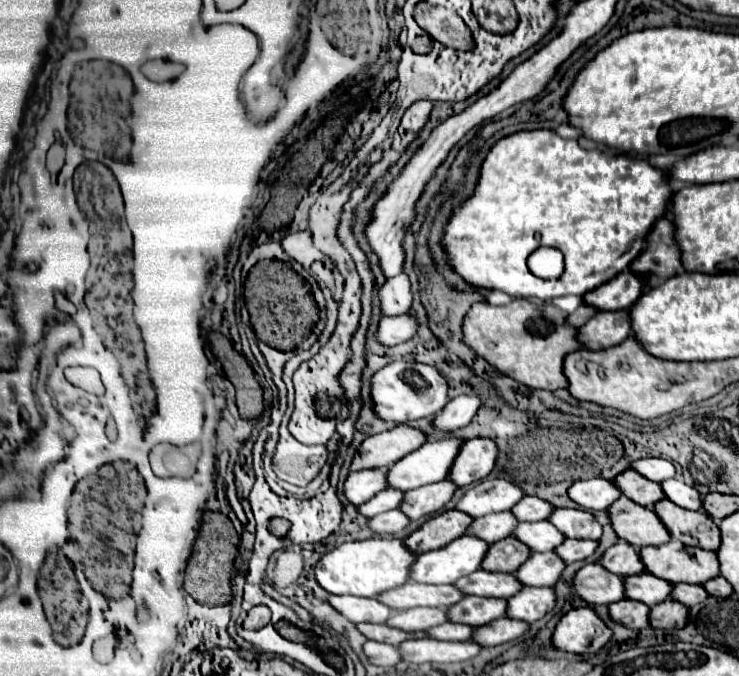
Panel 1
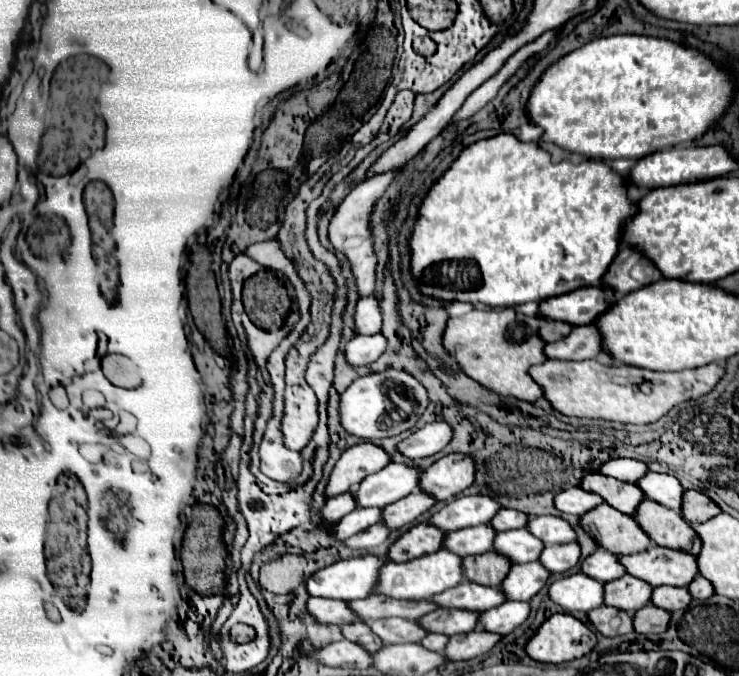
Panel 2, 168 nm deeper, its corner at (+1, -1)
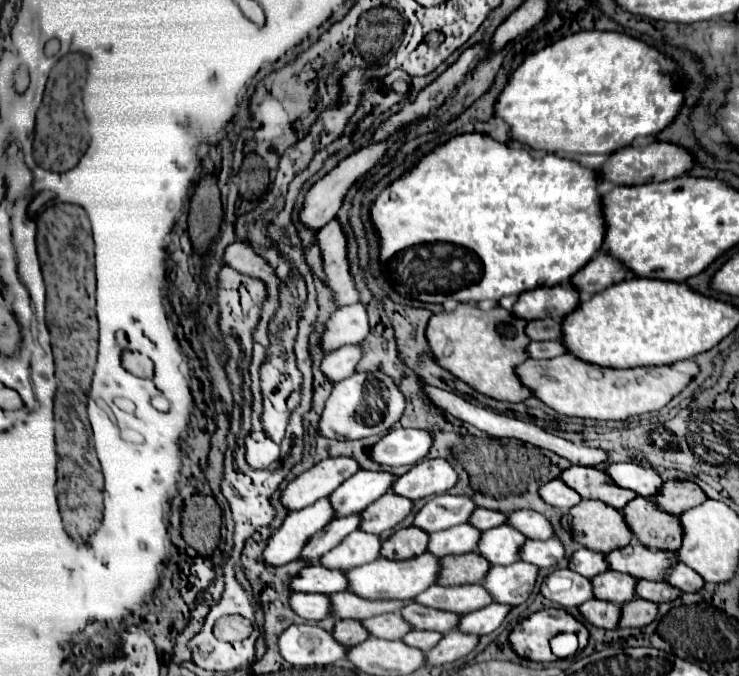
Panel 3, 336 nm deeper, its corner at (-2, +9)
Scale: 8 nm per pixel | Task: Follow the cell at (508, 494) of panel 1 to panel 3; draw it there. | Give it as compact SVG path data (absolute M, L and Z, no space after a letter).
M440 494L424 504L424 508L414 518L414 526L426 530L428 534L446 530L456 524L468 522L476 508L478 506L470 496Z

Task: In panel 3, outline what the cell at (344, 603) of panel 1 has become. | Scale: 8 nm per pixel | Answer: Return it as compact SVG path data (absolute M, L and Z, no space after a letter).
M294 592L290 596L290 606L306 620L322 620L332 614L330 598L318 592Z

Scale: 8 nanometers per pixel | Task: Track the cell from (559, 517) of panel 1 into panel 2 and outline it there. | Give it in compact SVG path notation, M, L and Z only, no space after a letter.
M535 516L529 518L525 526L535 538L541 538L545 544L567 544L575 542L573 528L557 516Z

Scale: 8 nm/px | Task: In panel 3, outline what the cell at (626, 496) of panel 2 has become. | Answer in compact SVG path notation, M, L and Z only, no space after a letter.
M570 466L560 476L570 488L580 492L582 498L594 498L602 500L608 506L622 510L636 494L632 490L624 490L616 486L612 480L608 480L608 472L598 468L586 468L586 466Z

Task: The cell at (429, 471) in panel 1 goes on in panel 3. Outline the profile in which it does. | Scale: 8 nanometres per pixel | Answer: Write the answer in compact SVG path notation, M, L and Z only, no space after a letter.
M358 470L330 496L332 506L336 508L336 516L346 516L348 512L362 512L380 496L392 492L394 482L396 476L386 470Z

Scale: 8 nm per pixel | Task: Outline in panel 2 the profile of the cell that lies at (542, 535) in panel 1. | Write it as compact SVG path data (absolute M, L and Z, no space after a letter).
M525 528L499 532L493 540L493 550L511 560L511 564L535 562L543 550L543 542L529 534Z

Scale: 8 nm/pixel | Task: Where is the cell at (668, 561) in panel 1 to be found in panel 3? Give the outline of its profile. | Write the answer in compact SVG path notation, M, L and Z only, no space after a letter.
M640 542L628 544L624 548L618 548L608 554L608 564L612 570L628 572L632 576L644 578L644 580L664 580L668 576L668 570L678 562L676 552L664 552L664 550L652 550L646 548Z

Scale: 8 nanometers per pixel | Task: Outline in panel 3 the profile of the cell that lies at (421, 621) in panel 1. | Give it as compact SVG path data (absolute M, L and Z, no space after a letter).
M400 612L392 614L380 614L374 618L368 618L362 622L364 628L368 628L370 636L384 638L384 640L402 640L410 630L414 630Z

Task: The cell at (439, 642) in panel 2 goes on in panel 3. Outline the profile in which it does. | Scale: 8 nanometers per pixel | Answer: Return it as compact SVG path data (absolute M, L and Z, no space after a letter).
M412 630L408 632L408 636L402 638L402 642L406 642L408 646L416 646L422 648L424 652L428 652L430 648L434 648L440 642L442 634L440 632L428 632L428 630Z

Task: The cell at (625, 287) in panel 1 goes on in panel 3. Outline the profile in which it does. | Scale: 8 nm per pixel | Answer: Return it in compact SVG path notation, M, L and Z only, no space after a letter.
M570 282L566 284L558 284L552 288L534 288L532 292L524 292L518 302L514 304L512 312L524 316L524 320L534 320L534 318L562 318L568 316L570 312L574 312L578 308L580 302L580 292L576 292L576 286L572 286Z

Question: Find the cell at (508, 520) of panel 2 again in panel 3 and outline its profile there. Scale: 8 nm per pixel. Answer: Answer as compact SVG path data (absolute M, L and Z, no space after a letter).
M478 508L470 520L470 524L476 524L476 528L480 528L482 532L490 530L494 526L500 526L504 522L508 522L508 514L504 514L500 510L488 510L488 508Z

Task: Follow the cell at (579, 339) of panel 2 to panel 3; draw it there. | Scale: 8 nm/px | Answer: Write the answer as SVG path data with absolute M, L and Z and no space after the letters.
M544 340L544 342L530 342L528 346L530 358L554 358L566 354L566 346L560 340Z

